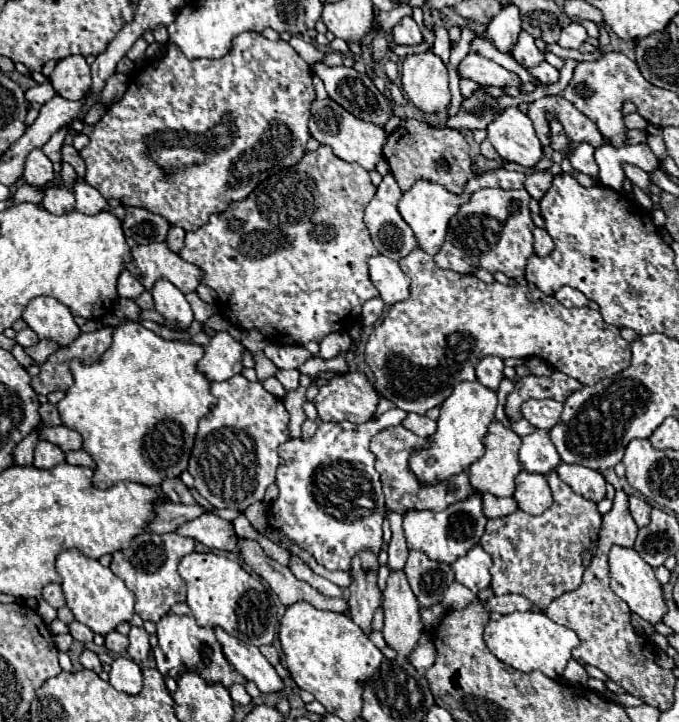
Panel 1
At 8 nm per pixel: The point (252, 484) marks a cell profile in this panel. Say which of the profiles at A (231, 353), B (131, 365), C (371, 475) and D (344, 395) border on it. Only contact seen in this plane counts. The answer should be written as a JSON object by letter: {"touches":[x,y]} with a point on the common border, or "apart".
{"A":{"touches":[227,378]},"B":{"touches":[214,405]},"C":{"touches":[280,458]},"D":"apart"}

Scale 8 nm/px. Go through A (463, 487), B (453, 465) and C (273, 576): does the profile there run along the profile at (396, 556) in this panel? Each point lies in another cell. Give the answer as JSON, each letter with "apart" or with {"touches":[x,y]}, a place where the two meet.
{"A":{"touches":[394,512]},"B":"apart","C":"apart"}

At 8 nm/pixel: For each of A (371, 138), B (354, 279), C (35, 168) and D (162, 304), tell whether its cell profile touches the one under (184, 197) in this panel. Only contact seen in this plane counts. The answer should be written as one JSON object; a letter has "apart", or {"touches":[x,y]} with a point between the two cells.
{"A":{"touches":[310,117]},"B":{"touches":[247,196]},"C":"apart","D":"apart"}

